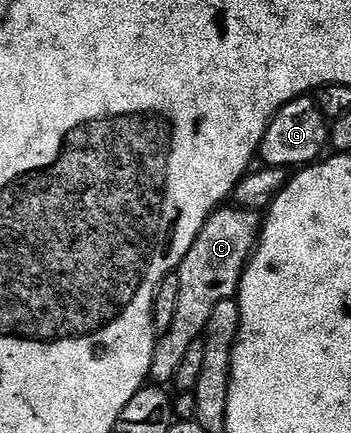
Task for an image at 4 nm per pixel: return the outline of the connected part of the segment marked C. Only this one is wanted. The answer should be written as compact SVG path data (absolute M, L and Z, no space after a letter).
M222 205L209 216L175 272L181 283L179 305L175 305L175 318L166 331L160 332L153 349L149 379L154 384L172 384L183 356L187 354L187 349L191 349L191 341L202 338L215 305L234 298L240 292L245 264L257 250L262 222L258 212L246 211L236 205Z

